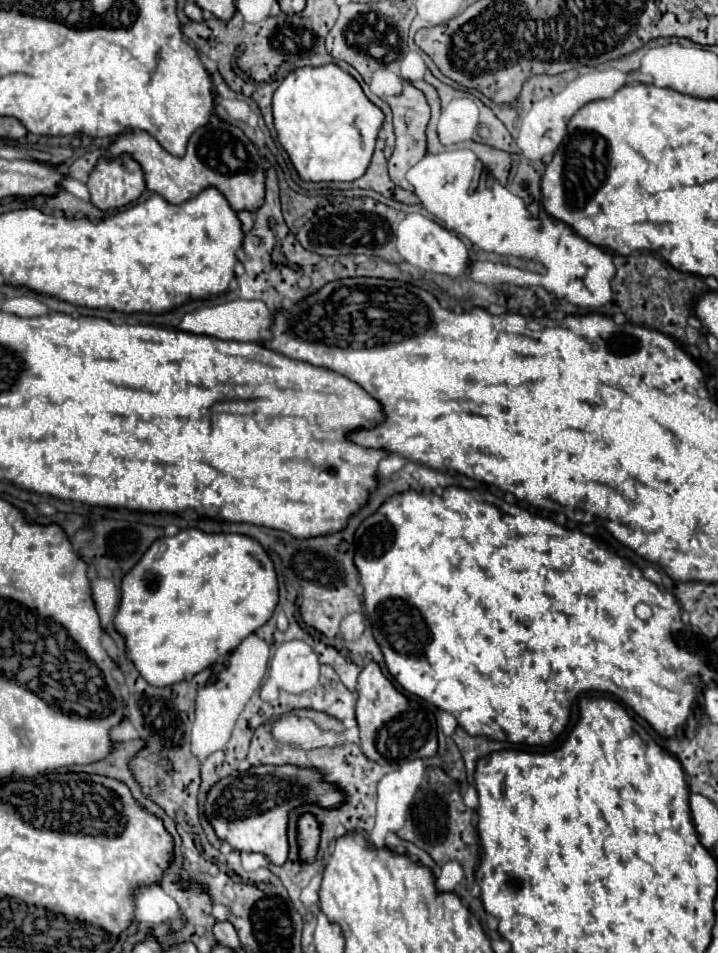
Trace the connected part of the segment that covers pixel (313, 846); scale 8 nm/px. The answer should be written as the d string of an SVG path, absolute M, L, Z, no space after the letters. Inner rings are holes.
M306 814L298 820L298 844L300 844L300 858L304 862L312 862L314 854L318 850L318 840L320 840L320 830L318 822L312 814Z

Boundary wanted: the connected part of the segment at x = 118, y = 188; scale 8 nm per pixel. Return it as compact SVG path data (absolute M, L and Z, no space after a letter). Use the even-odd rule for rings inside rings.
M120 156L110 162L100 158L88 180L90 202L102 212L136 202L144 188L142 170L130 156Z

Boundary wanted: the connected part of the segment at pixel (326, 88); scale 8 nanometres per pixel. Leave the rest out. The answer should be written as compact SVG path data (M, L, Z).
M336 64L290 72L274 92L272 112L282 148L288 152L298 176L308 182L352 182L364 176L384 122L382 110Z

